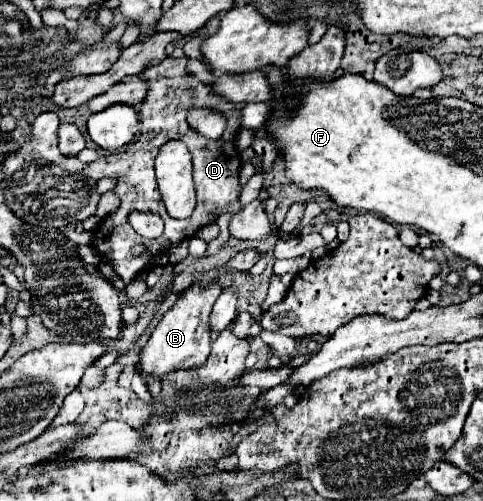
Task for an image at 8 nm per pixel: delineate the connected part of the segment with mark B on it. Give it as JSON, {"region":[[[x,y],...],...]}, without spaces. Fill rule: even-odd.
{"region":[[[218,282],[204,286],[192,284],[178,300],[176,304],[160,318],[158,326],[154,328],[150,340],[146,342],[142,354],[140,354],[140,376],[142,380],[148,380],[150,376],[160,378],[174,370],[190,370],[198,368],[206,362],[210,354],[210,312],[216,302],[216,298],[222,294],[222,286]]]}

